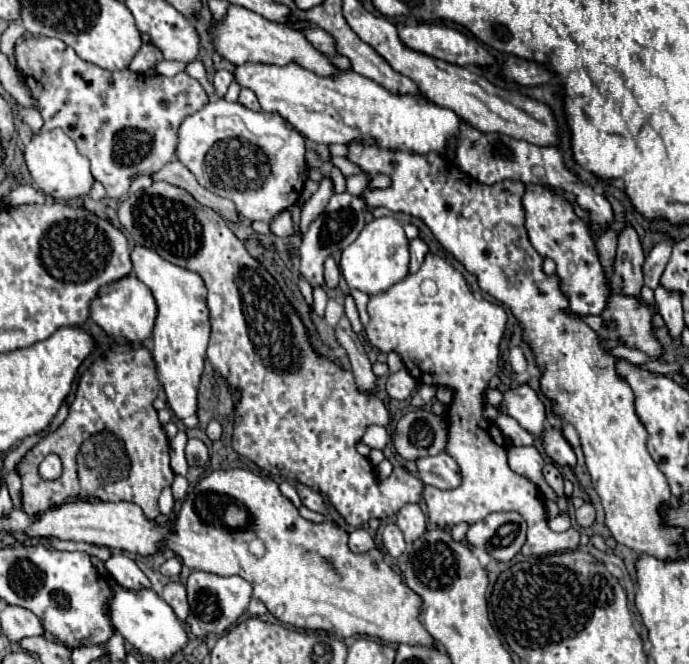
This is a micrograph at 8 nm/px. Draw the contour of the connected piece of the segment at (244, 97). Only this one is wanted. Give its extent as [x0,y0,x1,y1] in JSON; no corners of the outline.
[238,89,260,111]

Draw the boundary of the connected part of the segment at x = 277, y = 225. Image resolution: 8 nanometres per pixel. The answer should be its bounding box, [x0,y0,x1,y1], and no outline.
[270,211,292,239]

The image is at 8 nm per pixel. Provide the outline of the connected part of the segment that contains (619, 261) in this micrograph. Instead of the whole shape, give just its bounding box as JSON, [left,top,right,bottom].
[612,225,644,297]

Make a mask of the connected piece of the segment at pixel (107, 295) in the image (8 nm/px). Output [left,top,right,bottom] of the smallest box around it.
[90,273,156,343]

